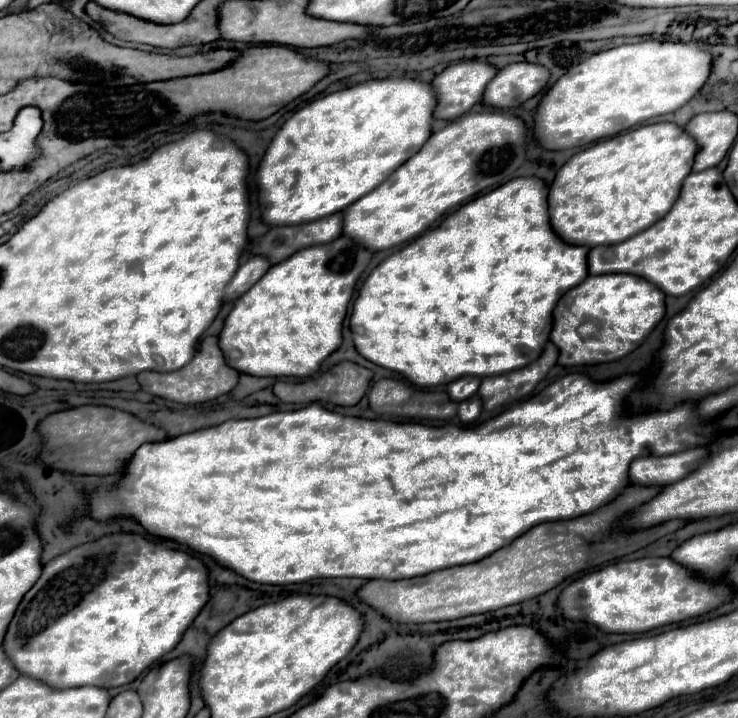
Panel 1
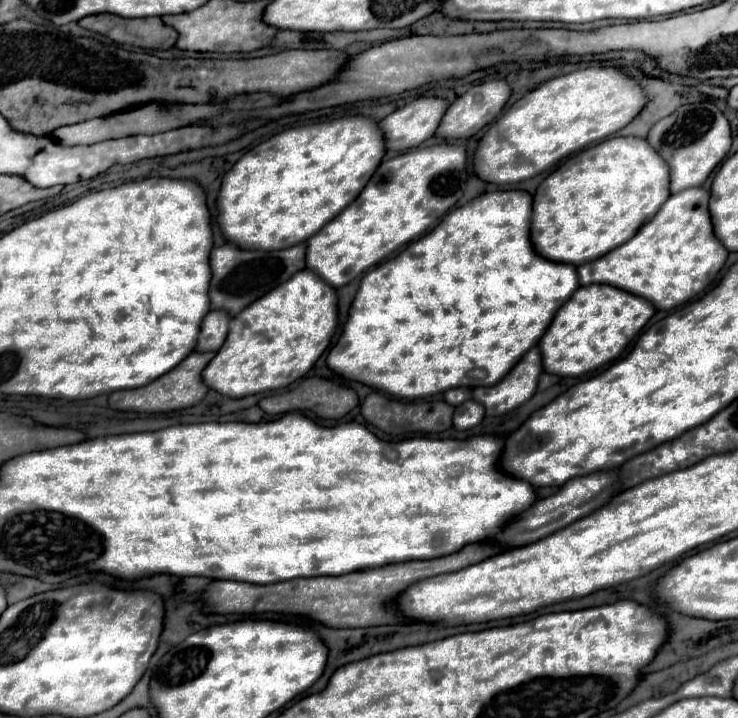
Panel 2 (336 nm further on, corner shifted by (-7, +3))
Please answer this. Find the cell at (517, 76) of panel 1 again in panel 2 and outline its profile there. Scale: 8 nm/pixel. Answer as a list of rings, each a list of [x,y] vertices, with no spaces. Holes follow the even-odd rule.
[[[491,79],[481,85],[473,85],[467,93],[463,93],[459,99],[455,99],[449,105],[445,117],[441,119],[437,135],[453,137],[453,139],[467,139],[467,137],[475,135],[477,131],[481,131],[485,125],[489,125],[503,111],[509,97],[511,97],[511,87],[503,79]]]

